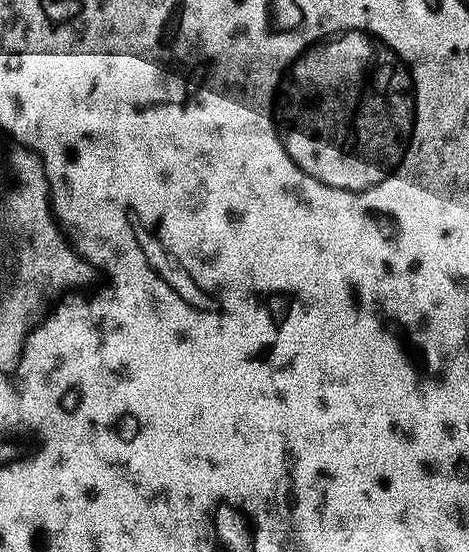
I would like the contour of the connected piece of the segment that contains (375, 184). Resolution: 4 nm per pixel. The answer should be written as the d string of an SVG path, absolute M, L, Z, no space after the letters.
M327 28L327 32L319 32L315 40L307 40L283 68L279 68L279 76L275 76L275 88L271 88L271 104L267 104L267 120L271 120L271 132L275 132L275 140L279 140L279 148L283 148L283 156L287 156L287 164L299 172L299 176L307 176L307 180L315 180L319 188L331 188L331 192L347 192L347 196L367 196L367 192L375 192L375 188L383 188L387 180L395 180L399 172L403 172L403 164L407 164L407 156L411 156L411 148L415 148L415 132L419 132L419 80L415 80L415 64L387 40L387 36L379 36L375 28Z

